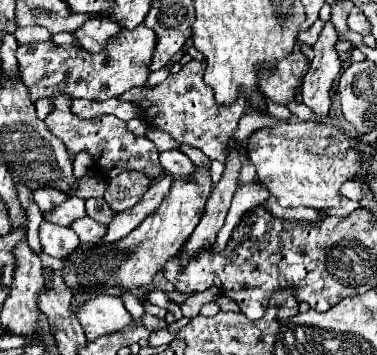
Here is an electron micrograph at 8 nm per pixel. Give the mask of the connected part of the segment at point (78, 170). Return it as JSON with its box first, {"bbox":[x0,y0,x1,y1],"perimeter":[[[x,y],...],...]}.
{"bbox":[73,152,94,179],"perimeter":[[[80,152],[75,156],[73,170],[74,176],[78,179],[82,178],[87,172],[94,168],[94,161],[86,152]]]}

